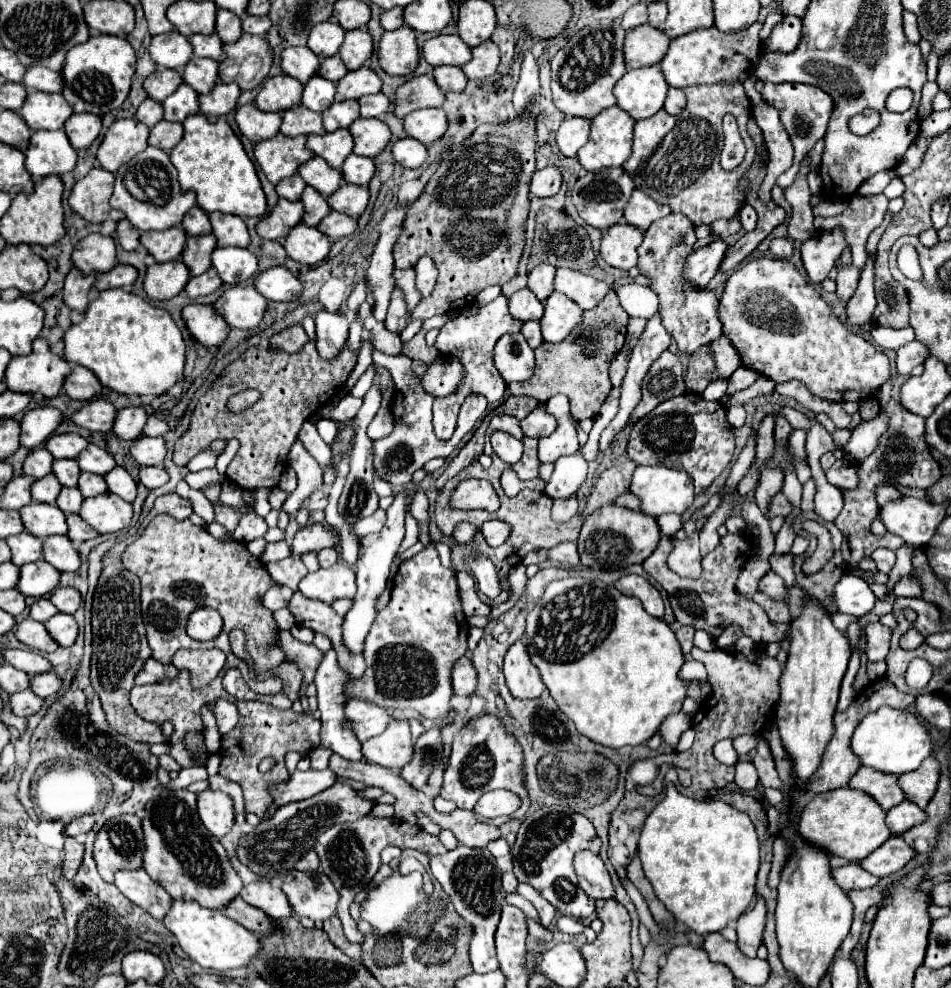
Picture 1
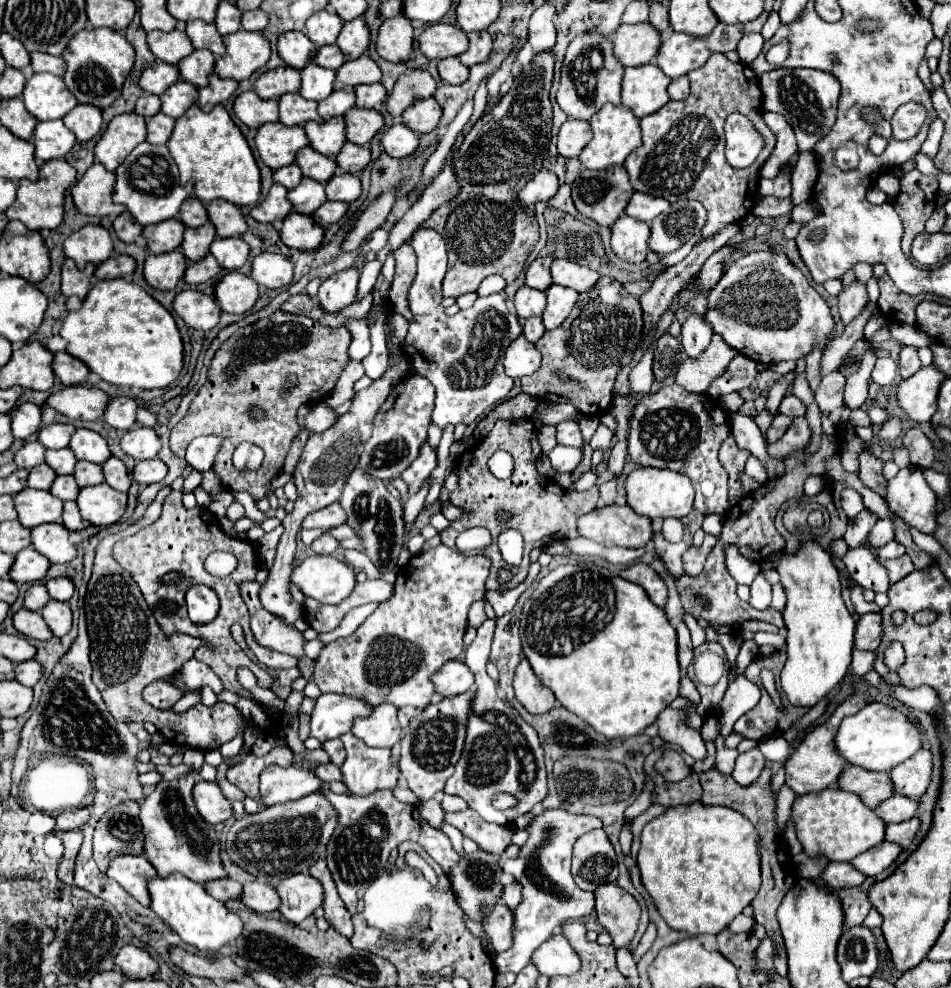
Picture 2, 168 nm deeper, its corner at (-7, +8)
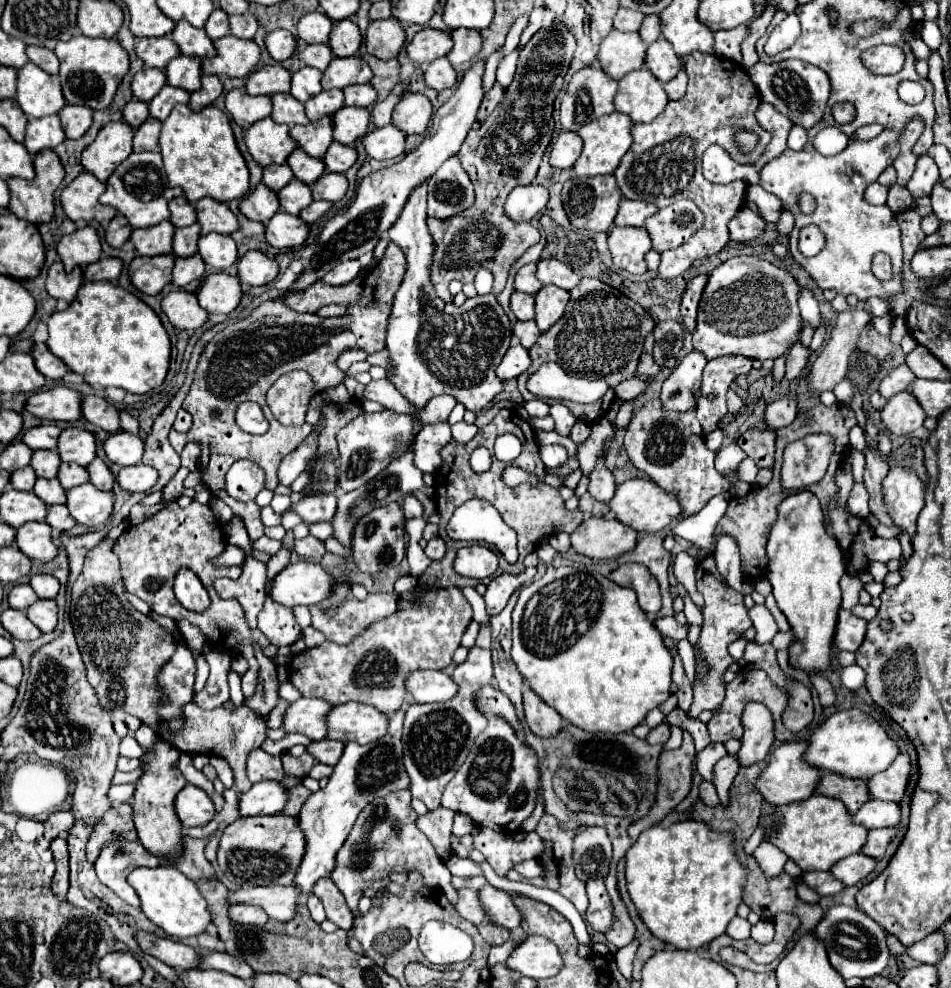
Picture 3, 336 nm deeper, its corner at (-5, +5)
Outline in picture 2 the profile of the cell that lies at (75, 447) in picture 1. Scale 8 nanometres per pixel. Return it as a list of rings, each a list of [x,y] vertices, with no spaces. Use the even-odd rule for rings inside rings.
[[[50,424],[38,432],[38,442],[42,440],[42,446],[46,449],[66,448],[74,430],[76,428],[72,424]]]

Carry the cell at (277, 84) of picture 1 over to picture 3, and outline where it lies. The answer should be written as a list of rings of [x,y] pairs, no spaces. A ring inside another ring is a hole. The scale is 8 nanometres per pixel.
[[[268,65],[254,71],[246,83],[248,95],[290,93],[290,71],[282,65]]]

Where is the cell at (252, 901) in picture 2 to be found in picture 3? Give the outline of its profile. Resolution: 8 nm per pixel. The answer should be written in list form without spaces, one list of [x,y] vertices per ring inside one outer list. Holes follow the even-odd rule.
[[[234,903],[230,905],[230,917],[234,923],[244,925],[264,925],[268,921],[268,915],[258,905],[246,905],[246,903]]]

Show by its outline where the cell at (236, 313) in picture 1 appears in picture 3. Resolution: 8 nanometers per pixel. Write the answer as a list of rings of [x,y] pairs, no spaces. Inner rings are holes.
[[[212,273],[208,275],[200,289],[196,291],[200,307],[208,313],[232,313],[244,295],[244,289],[240,285],[238,277],[232,277],[228,273]]]

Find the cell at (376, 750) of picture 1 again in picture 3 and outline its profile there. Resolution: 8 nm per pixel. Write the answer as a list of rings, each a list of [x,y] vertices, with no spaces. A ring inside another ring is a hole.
[[[344,703],[328,713],[328,739],[368,745],[388,733],[388,717],[366,703]]]

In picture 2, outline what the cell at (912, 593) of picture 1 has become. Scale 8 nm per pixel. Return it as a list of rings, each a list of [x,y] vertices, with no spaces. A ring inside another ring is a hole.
[[[906,554],[896,558],[896,560],[880,560],[878,558],[878,562],[888,570],[890,582],[898,582],[898,580],[902,580],[904,576],[908,576],[914,570],[914,564],[912,564],[912,560]]]

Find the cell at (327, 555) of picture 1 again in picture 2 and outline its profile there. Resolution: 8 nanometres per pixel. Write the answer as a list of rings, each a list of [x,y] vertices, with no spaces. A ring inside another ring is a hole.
[[[322,534],[310,546],[310,550],[314,554],[332,554],[336,548],[338,548],[338,540],[334,536],[330,536],[330,534]]]

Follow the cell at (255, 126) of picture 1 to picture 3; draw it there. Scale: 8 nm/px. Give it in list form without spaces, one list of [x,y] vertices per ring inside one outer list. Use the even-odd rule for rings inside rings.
[[[232,89],[226,95],[226,105],[232,119],[242,127],[248,129],[256,121],[270,117],[272,113],[272,99],[270,97],[252,97],[242,89]]]

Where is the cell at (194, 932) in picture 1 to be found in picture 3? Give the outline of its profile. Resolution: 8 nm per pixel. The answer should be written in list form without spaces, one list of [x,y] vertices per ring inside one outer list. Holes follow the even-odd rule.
[[[138,867],[128,875],[128,883],[136,889],[138,897],[142,899],[144,915],[154,925],[164,929],[170,937],[186,939],[192,935],[200,935],[206,931],[208,923],[212,921],[208,913],[208,905],[200,895],[196,883],[186,879],[176,867],[154,867],[154,869]]]

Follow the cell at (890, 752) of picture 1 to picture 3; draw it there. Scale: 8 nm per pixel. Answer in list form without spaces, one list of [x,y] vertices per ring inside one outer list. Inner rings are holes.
[[[860,709],[838,711],[830,715],[810,737],[810,747],[806,751],[806,761],[812,761],[818,769],[828,769],[846,777],[870,779],[872,775],[890,767],[890,763],[900,755],[900,747],[886,733],[886,729]]]

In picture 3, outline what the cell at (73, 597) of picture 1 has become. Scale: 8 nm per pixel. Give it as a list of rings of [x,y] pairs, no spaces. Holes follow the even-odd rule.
[[[44,573],[34,575],[30,579],[30,585],[32,585],[32,589],[36,591],[36,595],[40,599],[54,599],[58,595],[58,589],[60,589],[58,579],[52,577],[52,575],[44,575]]]

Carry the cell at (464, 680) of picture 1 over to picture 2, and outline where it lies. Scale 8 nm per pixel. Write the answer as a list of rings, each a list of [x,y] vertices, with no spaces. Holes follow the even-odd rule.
[[[456,660],[446,662],[438,672],[434,672],[434,676],[430,676],[430,680],[434,684],[434,692],[442,698],[464,694],[474,686],[474,674],[470,668]]]

